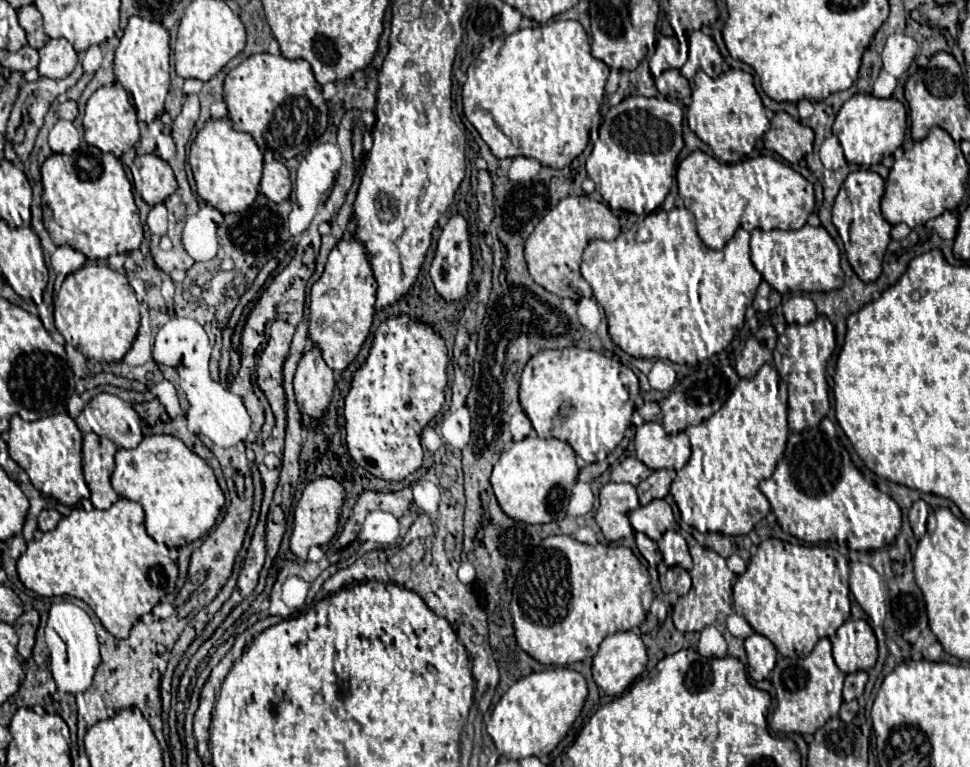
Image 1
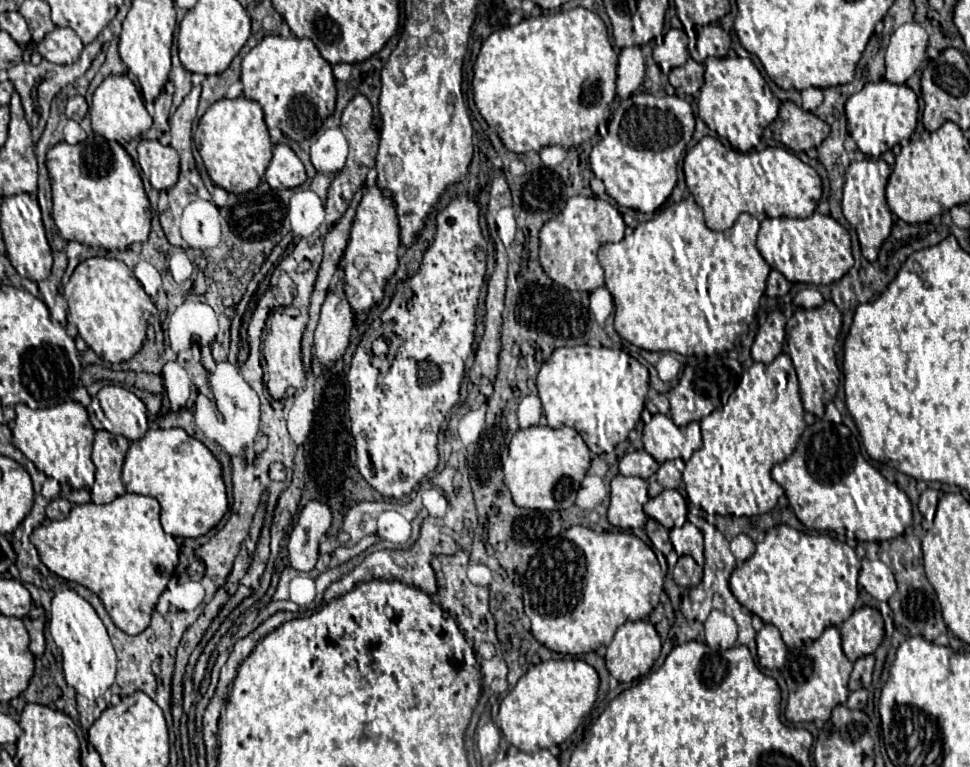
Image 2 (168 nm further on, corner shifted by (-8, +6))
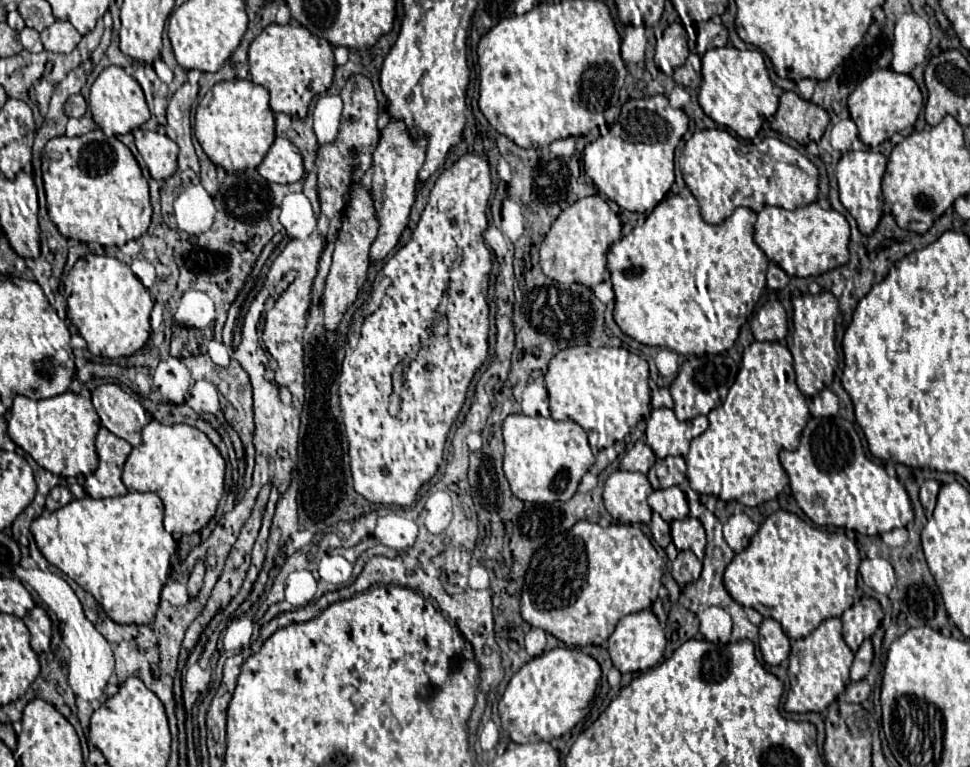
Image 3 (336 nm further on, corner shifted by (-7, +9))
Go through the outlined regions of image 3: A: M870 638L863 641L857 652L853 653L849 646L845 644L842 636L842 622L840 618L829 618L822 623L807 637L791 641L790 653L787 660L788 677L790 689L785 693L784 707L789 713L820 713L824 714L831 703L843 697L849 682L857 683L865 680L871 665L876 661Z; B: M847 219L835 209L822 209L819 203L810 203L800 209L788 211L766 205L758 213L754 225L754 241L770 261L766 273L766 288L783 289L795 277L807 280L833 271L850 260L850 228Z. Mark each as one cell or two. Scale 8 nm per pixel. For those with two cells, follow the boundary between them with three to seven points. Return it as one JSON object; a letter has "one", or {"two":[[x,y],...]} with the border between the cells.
{"A":{"two":[[854,653],[849,669],[850,681]]},"B":{"two":[[770,262],[774,262],[791,280]]}}

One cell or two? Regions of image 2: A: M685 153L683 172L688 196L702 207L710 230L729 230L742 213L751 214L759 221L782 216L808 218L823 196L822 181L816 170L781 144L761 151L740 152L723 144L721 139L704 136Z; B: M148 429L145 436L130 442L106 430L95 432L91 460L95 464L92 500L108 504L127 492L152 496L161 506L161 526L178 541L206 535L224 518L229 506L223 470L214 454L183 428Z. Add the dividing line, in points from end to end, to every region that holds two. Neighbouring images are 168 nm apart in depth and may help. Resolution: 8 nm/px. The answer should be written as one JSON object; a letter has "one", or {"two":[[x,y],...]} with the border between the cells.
{"A":"one","B":{"two":[[131,442],[125,453],[121,470],[121,481],[127,490]]}}

